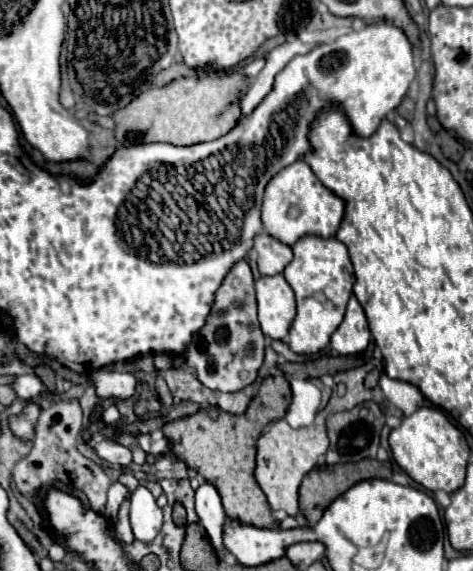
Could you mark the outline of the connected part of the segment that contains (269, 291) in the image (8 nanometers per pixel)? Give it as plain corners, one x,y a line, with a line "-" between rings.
261,276
255,282
259,302
259,322
265,336
285,340
295,320
295,294
287,280
277,276

